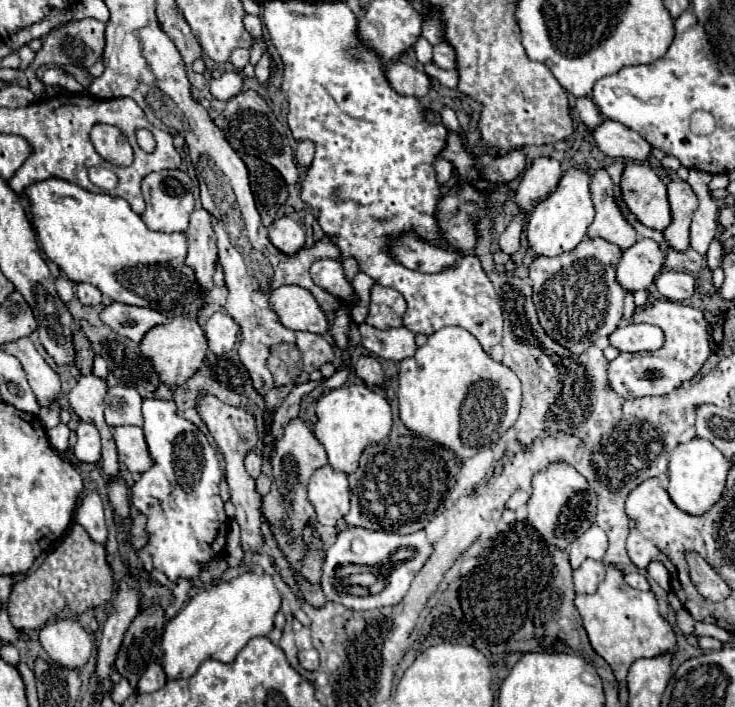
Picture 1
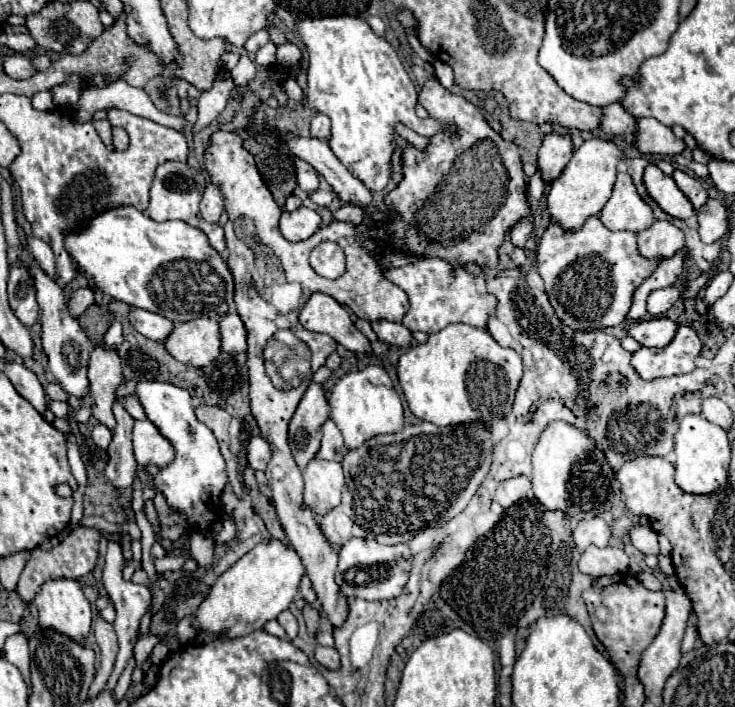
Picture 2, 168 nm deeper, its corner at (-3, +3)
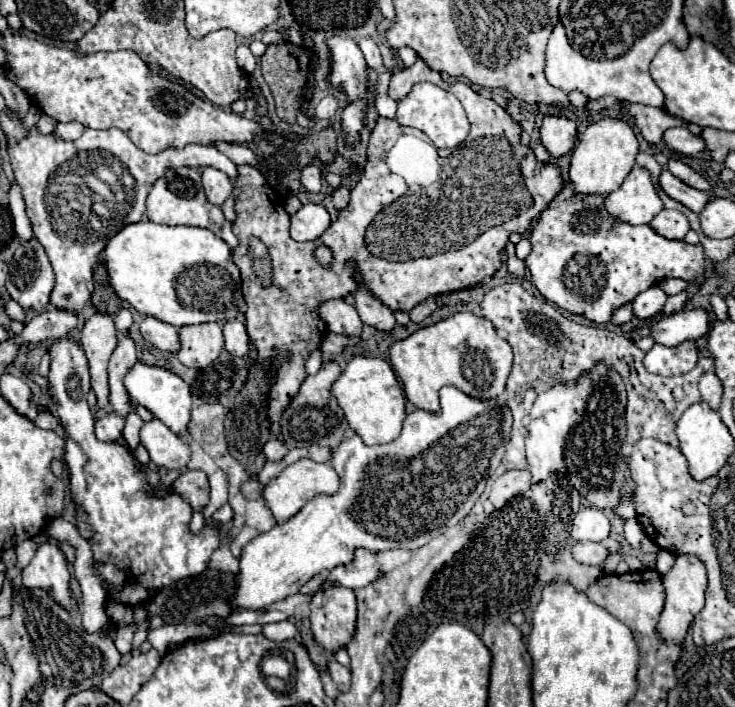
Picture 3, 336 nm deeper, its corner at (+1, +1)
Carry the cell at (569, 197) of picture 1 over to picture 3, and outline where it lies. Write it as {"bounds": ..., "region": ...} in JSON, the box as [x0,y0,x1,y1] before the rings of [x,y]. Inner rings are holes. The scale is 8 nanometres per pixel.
{"bounds":[568,119,638,197],"region":[[[600,119],[590,125],[578,145],[574,147],[568,179],[574,187],[576,195],[600,195],[606,197],[608,193],[616,191],[626,175],[634,167],[634,157],[638,155],[638,139],[634,135],[632,125],[618,119]]]}

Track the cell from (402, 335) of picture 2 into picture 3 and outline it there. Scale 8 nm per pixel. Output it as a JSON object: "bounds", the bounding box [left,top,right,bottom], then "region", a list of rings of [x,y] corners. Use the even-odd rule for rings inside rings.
{"bounds":[354,287,396,333],"region":[[[360,287],[354,293],[354,297],[356,297],[354,307],[356,307],[364,325],[370,325],[370,327],[374,327],[378,331],[386,331],[386,333],[390,333],[396,327],[394,313],[384,303],[380,303],[376,297],[368,295],[366,289]]]}

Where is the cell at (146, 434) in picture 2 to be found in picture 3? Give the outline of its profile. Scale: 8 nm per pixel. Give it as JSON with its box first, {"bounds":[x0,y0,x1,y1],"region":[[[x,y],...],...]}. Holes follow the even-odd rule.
{"bounds":[140,419,190,469],"region":[[[152,419],[140,429],[140,443],[146,447],[150,461],[164,469],[184,469],[190,461],[190,447],[178,435],[172,435],[164,423]]]}

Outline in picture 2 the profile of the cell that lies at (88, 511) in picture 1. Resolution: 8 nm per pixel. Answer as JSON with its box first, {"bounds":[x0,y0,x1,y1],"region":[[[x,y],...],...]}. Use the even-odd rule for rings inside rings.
{"bounds":[102,541,150,689],"region":[[[110,541],[104,561],[106,561],[106,563],[104,563],[102,583],[104,583],[104,587],[106,587],[108,597],[110,597],[112,603],[116,605],[118,617],[116,617],[116,621],[114,621],[114,629],[116,629],[116,635],[118,635],[118,641],[120,641],[118,659],[116,659],[114,671],[112,671],[112,675],[110,675],[110,679],[108,679],[108,685],[106,685],[108,689],[112,689],[112,687],[116,687],[116,681],[120,679],[120,675],[122,675],[122,671],[124,671],[124,667],[126,667],[126,661],[132,657],[134,643],[136,643],[136,639],[138,639],[138,635],[140,635],[140,621],[142,621],[144,613],[146,613],[148,607],[150,607],[150,591],[148,591],[148,587],[138,587],[138,585],[134,585],[132,581],[124,581],[124,579],[122,579],[122,571],[120,571],[120,569],[122,569],[122,565],[124,565],[124,557],[122,557],[122,549],[120,549],[118,543],[112,543],[112,541]]]}

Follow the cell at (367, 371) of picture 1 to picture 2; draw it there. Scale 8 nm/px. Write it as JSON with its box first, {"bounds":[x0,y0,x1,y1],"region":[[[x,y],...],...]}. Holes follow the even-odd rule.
{"bounds":[300,293,372,353],"region":[[[314,293],[300,311],[300,323],[318,333],[328,333],[354,353],[372,353],[370,341],[356,329],[346,307],[326,293]]]}

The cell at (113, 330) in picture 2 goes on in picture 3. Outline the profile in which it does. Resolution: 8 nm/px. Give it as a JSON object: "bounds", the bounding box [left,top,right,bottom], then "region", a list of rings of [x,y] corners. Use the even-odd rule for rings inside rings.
{"bounds":[114,309,132,339],"region":[[[120,309],[120,313],[114,315],[114,323],[116,323],[116,331],[118,331],[118,337],[122,339],[126,335],[126,331],[130,329],[132,325],[132,315],[128,309]]]}

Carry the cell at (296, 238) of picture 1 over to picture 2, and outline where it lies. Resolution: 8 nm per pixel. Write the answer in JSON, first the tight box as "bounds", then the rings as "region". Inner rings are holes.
{"bounds":[280,207,322,241],"region":[[[300,207],[292,213],[288,213],[288,211],[282,213],[280,231],[288,241],[304,241],[320,229],[320,221],[322,221],[322,217],[318,215],[318,211]]]}

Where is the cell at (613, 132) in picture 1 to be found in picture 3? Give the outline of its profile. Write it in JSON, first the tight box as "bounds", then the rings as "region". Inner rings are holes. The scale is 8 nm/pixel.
{"bounds":[664,127,704,155],"region":[[[674,127],[664,131],[664,145],[680,155],[696,155],[704,151],[704,141],[698,135],[692,135],[686,127]]]}

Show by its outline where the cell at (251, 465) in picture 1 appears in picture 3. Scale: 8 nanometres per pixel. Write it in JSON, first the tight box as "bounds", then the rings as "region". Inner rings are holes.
{"bounds":[262,439,288,461],"region":[[[270,439],[264,447],[262,447],[262,455],[266,457],[266,461],[280,461],[284,455],[286,455],[288,447],[278,443],[276,439]]]}

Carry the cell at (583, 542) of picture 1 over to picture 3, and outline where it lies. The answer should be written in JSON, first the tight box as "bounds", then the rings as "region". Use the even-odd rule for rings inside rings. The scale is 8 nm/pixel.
{"bounds":[570,509,610,543],"region":[[[582,509],[576,513],[570,531],[574,541],[594,541],[600,543],[610,535],[610,521],[598,509]]]}

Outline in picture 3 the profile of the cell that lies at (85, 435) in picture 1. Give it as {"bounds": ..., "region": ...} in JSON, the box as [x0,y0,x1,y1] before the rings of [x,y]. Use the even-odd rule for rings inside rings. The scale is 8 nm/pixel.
{"bounds":[96,413,124,441],"region":[[[106,413],[96,421],[96,437],[100,441],[120,441],[122,439],[122,427],[124,427],[124,417],[116,413]]]}

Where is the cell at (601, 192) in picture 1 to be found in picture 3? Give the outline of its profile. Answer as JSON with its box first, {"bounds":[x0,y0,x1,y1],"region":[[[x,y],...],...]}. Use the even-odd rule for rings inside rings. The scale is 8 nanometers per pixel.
{"bounds":[604,167,664,225],"region":[[[634,167],[624,183],[604,199],[606,211],[628,225],[648,225],[664,207],[658,189],[642,167]]]}

